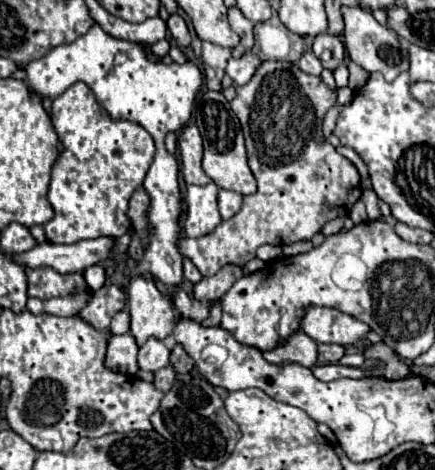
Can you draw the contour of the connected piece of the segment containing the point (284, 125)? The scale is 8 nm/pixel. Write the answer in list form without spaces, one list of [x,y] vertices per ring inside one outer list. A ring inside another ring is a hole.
[[[264,61],[248,85],[236,87],[232,111],[240,119],[248,149],[248,163],[258,181],[258,191],[246,195],[242,209],[228,221],[222,221],[212,233],[200,239],[180,239],[180,253],[188,257],[204,277],[214,275],[224,265],[244,265],[256,257],[260,245],[290,245],[312,239],[320,227],[336,217],[348,215],[352,205],[360,199],[360,175],[350,159],[340,155],[322,133],[322,119],[336,103],[336,91],[330,91],[320,77],[302,73],[296,65],[286,61]]]

